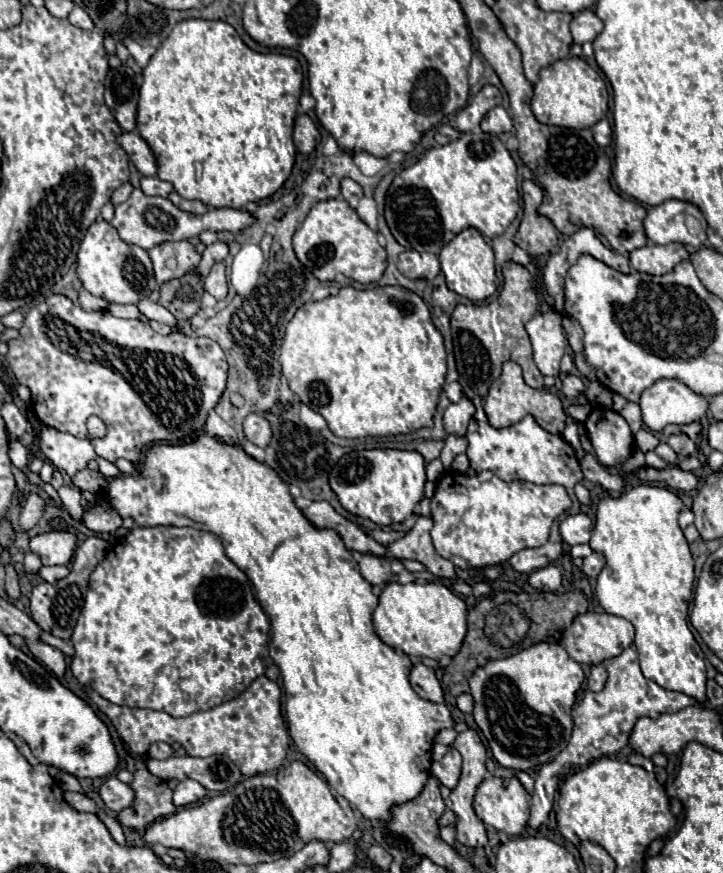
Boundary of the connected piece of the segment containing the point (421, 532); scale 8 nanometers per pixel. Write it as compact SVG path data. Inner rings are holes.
M420 516L418 522L414 524L412 532L406 532L402 538L394 540L392 544L386 546L384 560L418 560L422 562L428 572L440 576L440 578L454 578L454 566L450 560L444 560L442 556L436 554L432 548L430 540L430 528L432 528L432 518L430 516Z

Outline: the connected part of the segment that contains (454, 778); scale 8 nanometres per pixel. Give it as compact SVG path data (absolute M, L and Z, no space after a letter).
M450 746L444 758L432 764L432 774L440 784L454 788L460 780L460 768L462 768L462 756L454 746Z

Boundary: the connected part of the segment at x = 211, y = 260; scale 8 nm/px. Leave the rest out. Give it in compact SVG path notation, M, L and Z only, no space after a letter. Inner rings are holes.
M214 242L210 246L206 246L204 254L202 254L202 260L198 264L198 272L202 278L208 276L210 268L216 264L216 262L224 262L224 258L228 256L228 246L224 242Z

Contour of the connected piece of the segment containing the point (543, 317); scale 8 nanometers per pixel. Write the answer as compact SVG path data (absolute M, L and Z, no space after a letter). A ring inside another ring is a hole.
M548 310L536 314L526 330L534 348L534 362L544 376L560 374L560 360L566 348L566 334L562 328L562 314Z

